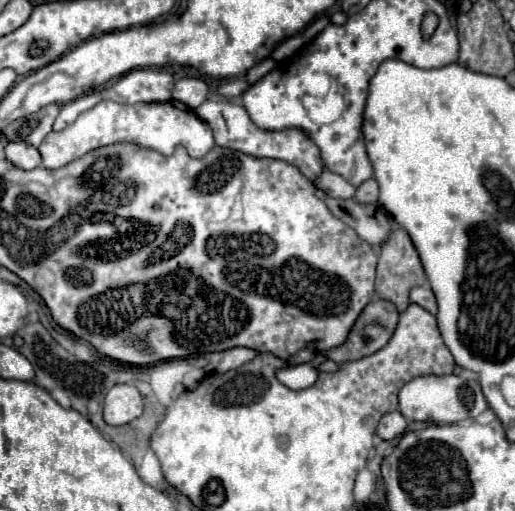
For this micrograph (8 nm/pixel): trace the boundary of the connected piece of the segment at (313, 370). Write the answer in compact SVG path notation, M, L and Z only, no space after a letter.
M315 355L309 363L303 365L295 365L295 367L287 367L287 369L279 369L277 371L277 379L289 387L289 389L307 389L317 381L319 375L319 365L325 363L327 357L325 355Z

